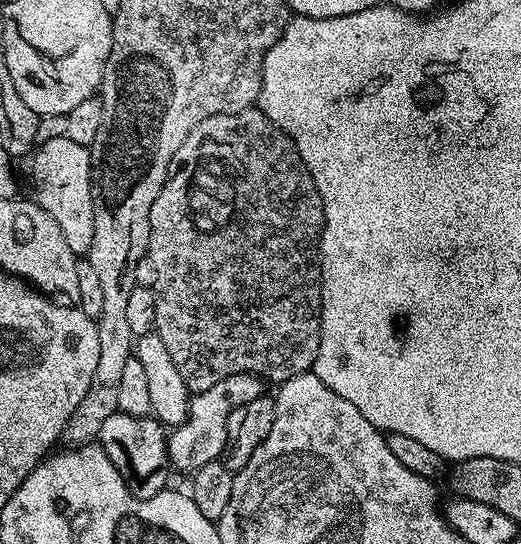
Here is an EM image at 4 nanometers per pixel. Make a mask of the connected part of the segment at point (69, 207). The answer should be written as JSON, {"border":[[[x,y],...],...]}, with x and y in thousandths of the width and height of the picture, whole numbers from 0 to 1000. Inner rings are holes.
{"border":[[[125,250],[96,254],[63,278],[65,300],[58,320],[65,325],[65,357],[73,377],[107,404],[131,456],[152,471],[171,469],[180,425],[180,369],[177,368],[177,331],[173,329],[173,278],[163,268],[131,257]]]}

